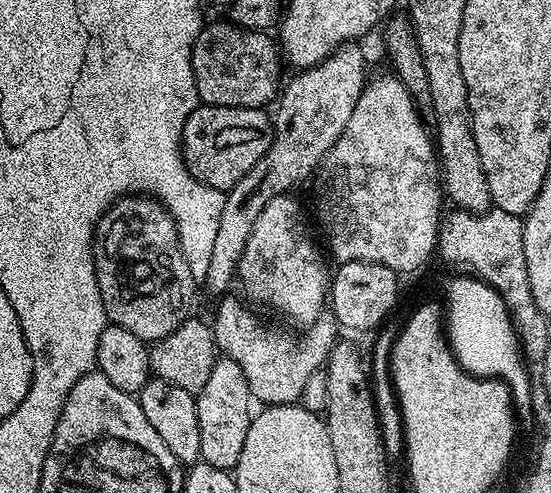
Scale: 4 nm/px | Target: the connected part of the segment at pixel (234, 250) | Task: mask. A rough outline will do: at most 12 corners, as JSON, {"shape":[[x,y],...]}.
{"shape":[[358,45],[277,96],[268,153],[226,192],[206,287],[225,296],[264,205],[317,172],[368,82]]}

